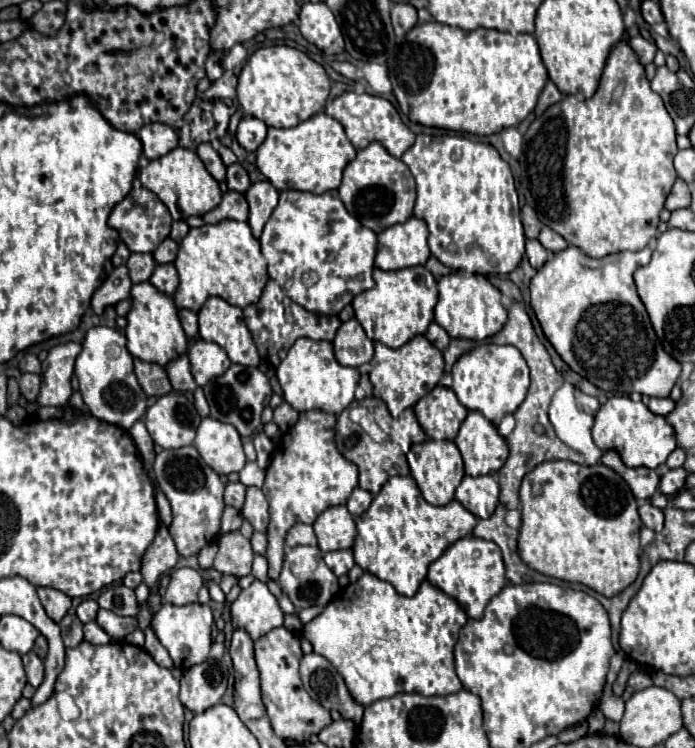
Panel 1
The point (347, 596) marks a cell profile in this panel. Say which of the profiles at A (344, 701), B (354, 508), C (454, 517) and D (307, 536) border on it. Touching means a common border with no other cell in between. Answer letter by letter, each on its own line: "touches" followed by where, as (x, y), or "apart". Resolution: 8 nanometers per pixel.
A: touches (341, 677)
B: apart
C: touches (392, 585)
D: apart

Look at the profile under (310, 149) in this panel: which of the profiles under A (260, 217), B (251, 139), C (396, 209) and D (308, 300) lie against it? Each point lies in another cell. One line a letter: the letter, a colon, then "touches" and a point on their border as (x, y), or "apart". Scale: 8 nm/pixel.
A: touches (272, 185)
B: touches (263, 140)
C: touches (345, 168)
D: touches (308, 191)

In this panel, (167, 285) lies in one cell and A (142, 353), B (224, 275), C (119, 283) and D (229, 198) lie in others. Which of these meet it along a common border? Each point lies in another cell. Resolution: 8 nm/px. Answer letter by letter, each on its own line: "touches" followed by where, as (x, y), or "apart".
A: touches (159, 290)
B: touches (178, 278)
C: apart
D: apart

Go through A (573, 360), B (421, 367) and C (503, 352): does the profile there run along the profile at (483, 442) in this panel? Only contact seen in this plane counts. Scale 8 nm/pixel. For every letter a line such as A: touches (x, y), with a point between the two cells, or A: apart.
A: apart
B: apart
C: touches (484, 417)

